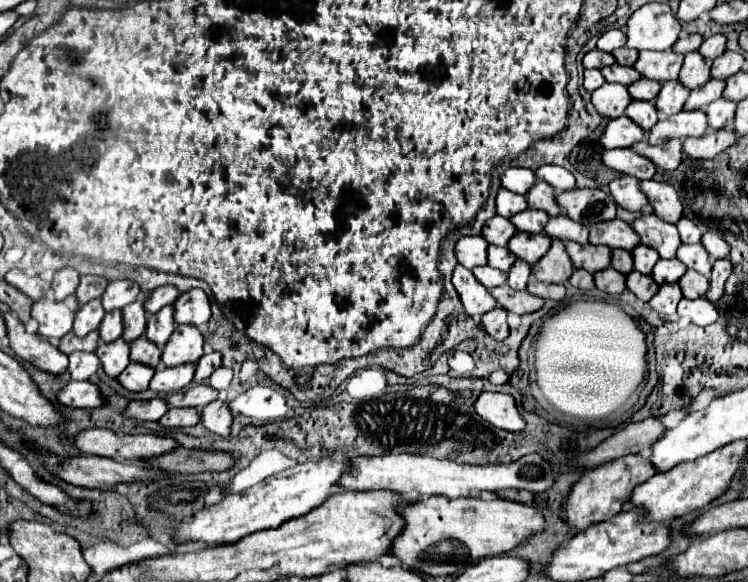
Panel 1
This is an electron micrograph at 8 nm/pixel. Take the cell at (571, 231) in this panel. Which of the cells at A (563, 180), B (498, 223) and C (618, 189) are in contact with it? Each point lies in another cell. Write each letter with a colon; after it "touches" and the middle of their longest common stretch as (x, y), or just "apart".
A: apart
B: apart
C: apart

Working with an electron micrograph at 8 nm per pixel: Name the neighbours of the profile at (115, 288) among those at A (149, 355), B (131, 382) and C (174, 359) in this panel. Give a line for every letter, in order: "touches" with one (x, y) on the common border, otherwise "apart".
A: apart
B: apart
C: apart

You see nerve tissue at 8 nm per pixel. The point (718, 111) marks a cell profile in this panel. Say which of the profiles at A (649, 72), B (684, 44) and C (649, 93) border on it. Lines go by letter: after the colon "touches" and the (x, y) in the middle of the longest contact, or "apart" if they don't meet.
A: apart
B: apart
C: apart

